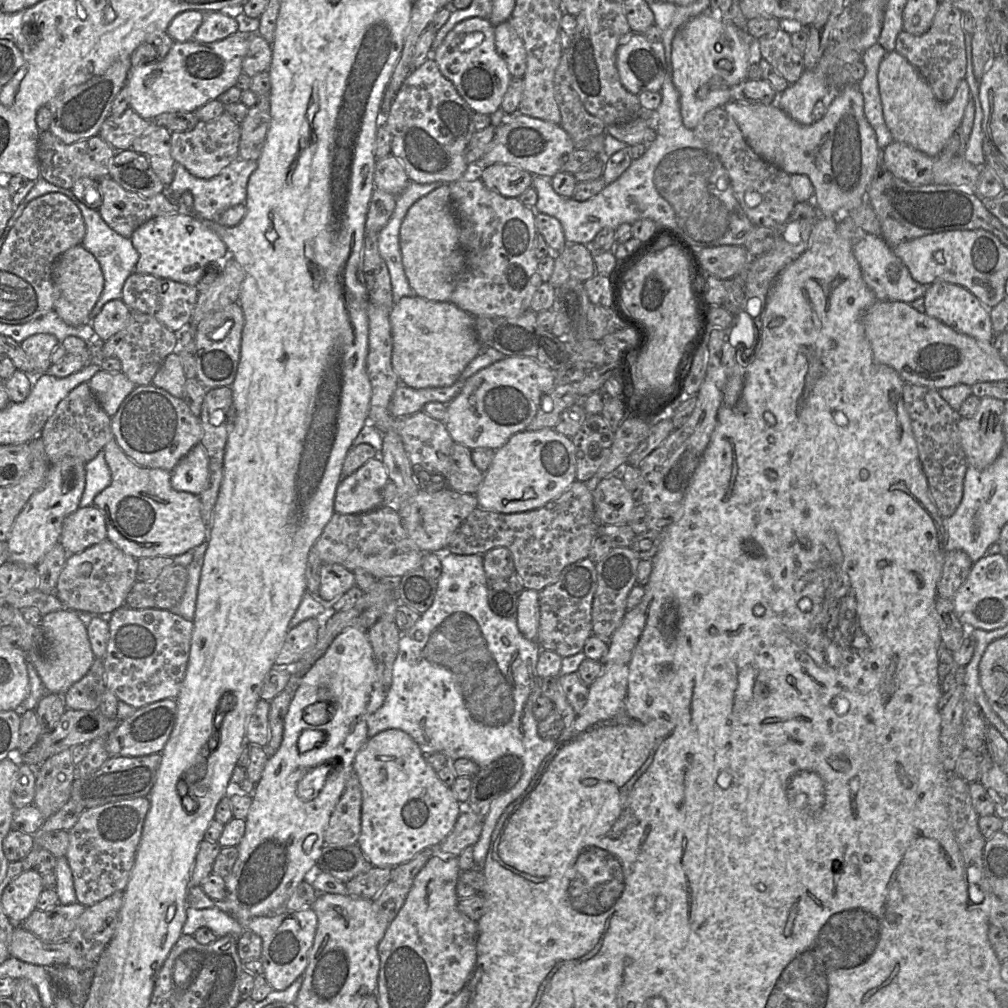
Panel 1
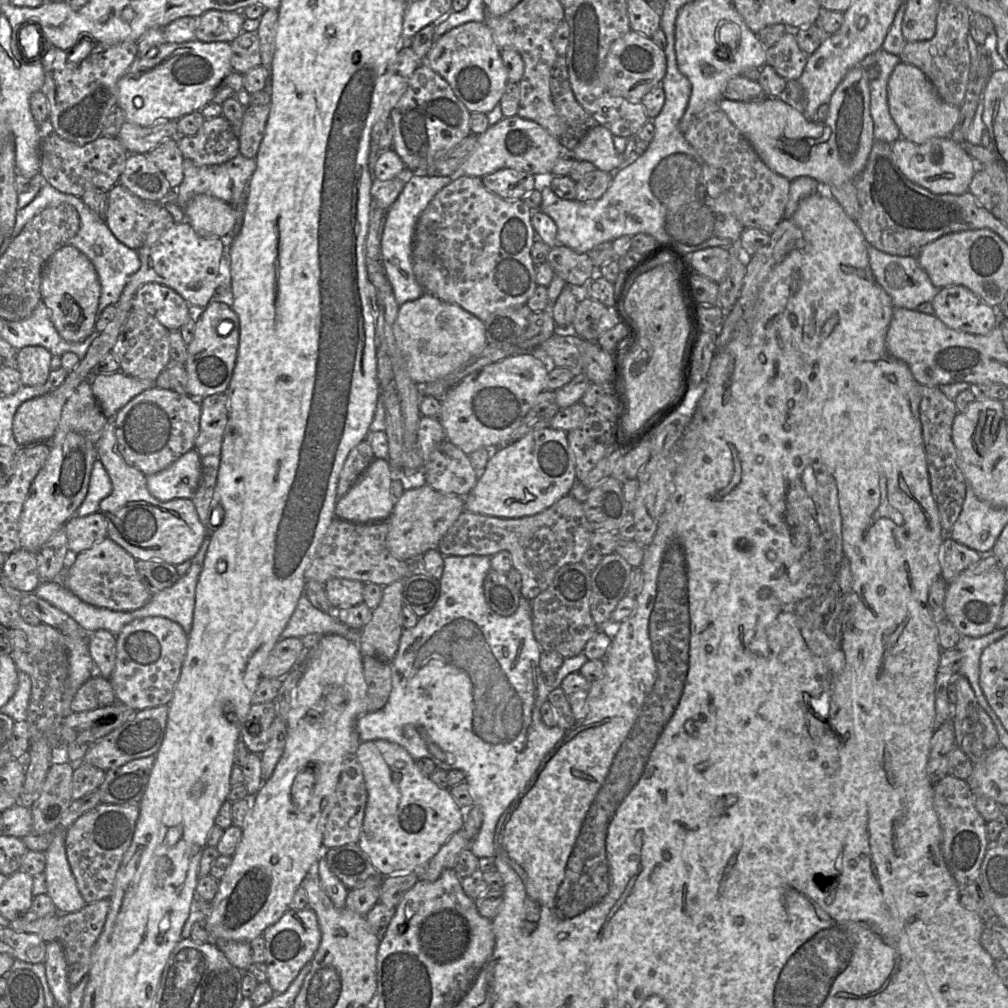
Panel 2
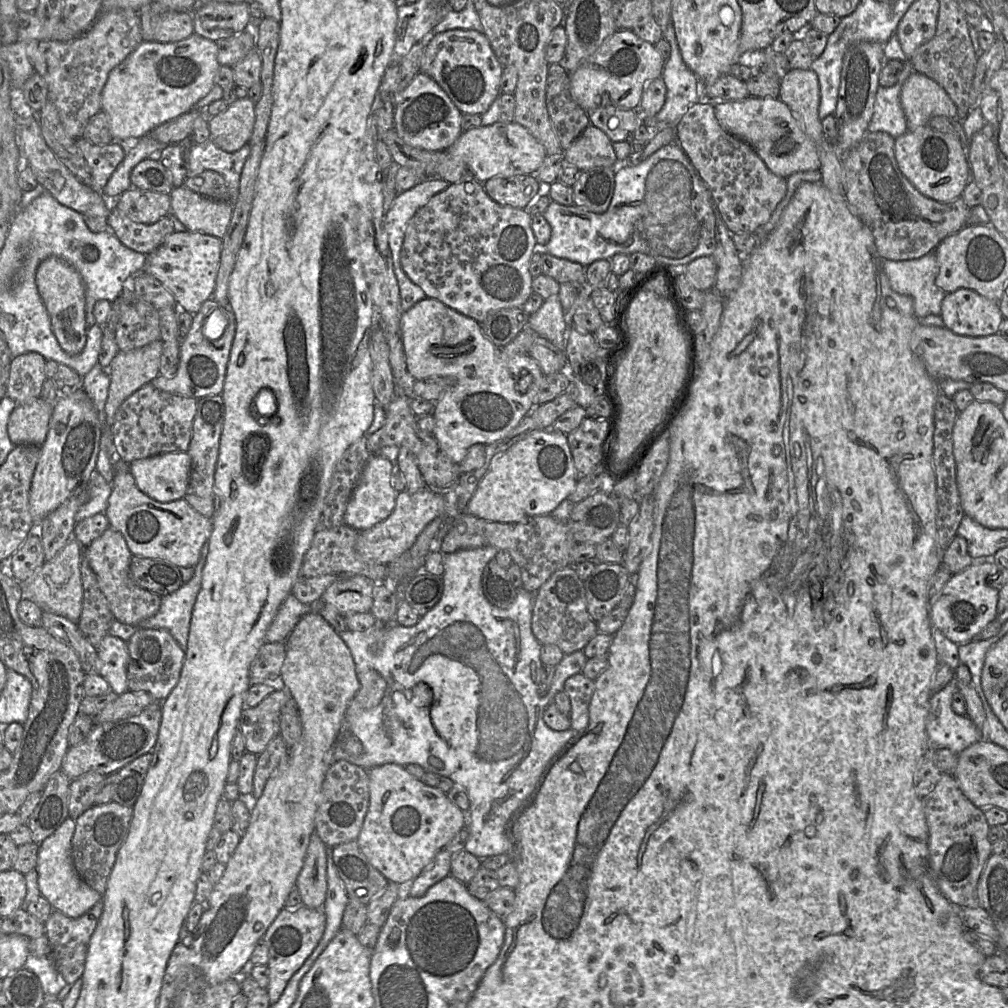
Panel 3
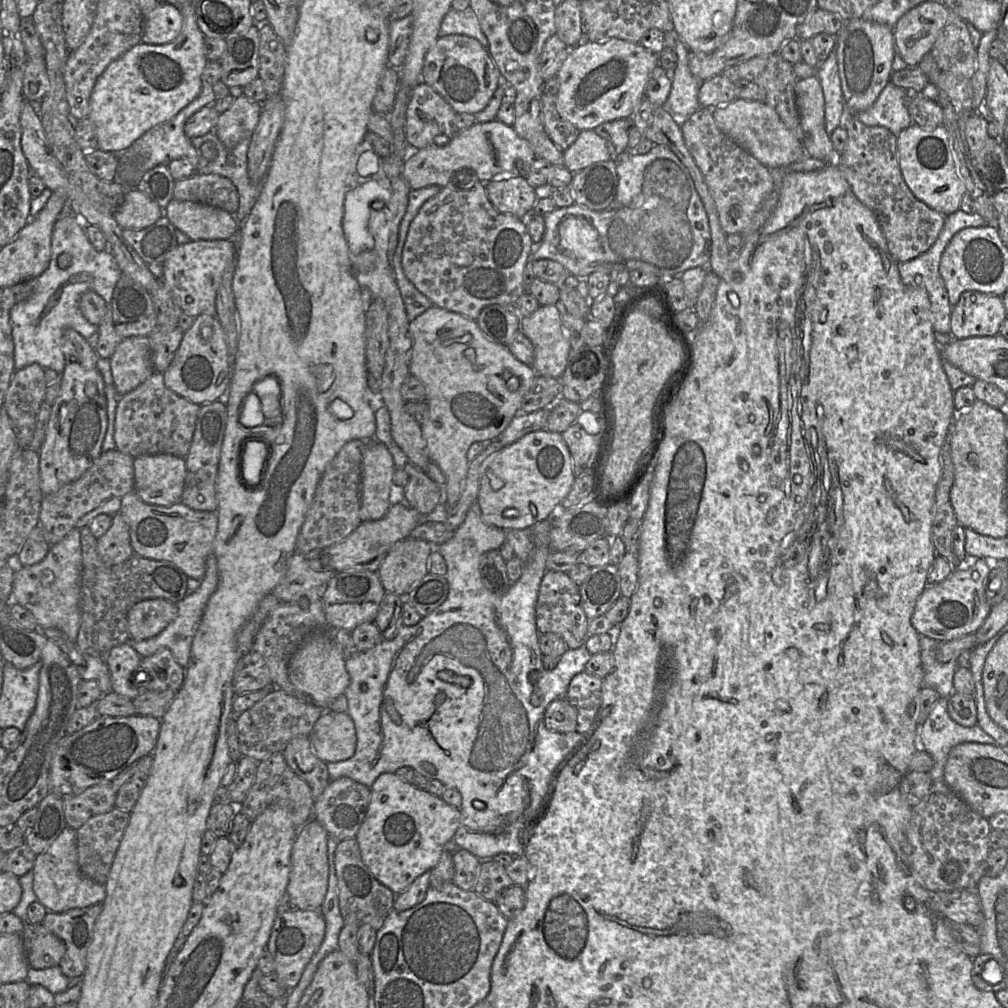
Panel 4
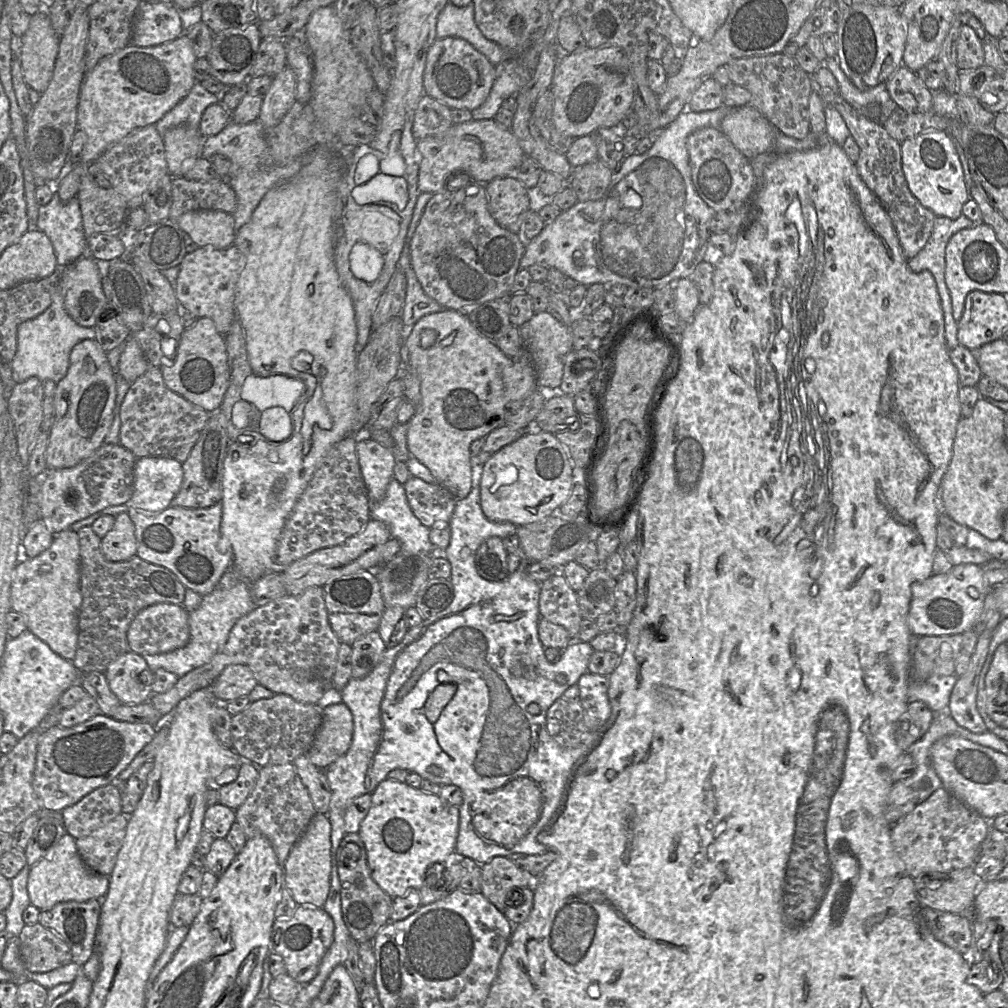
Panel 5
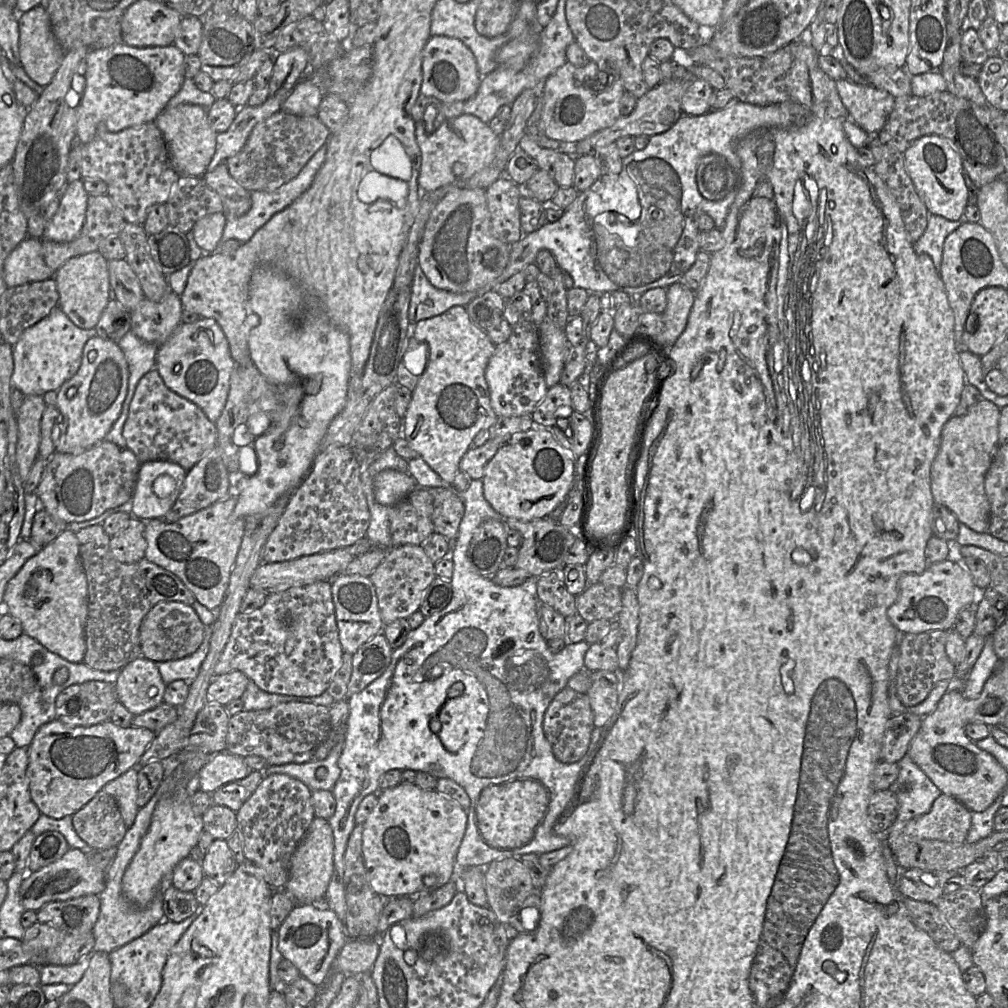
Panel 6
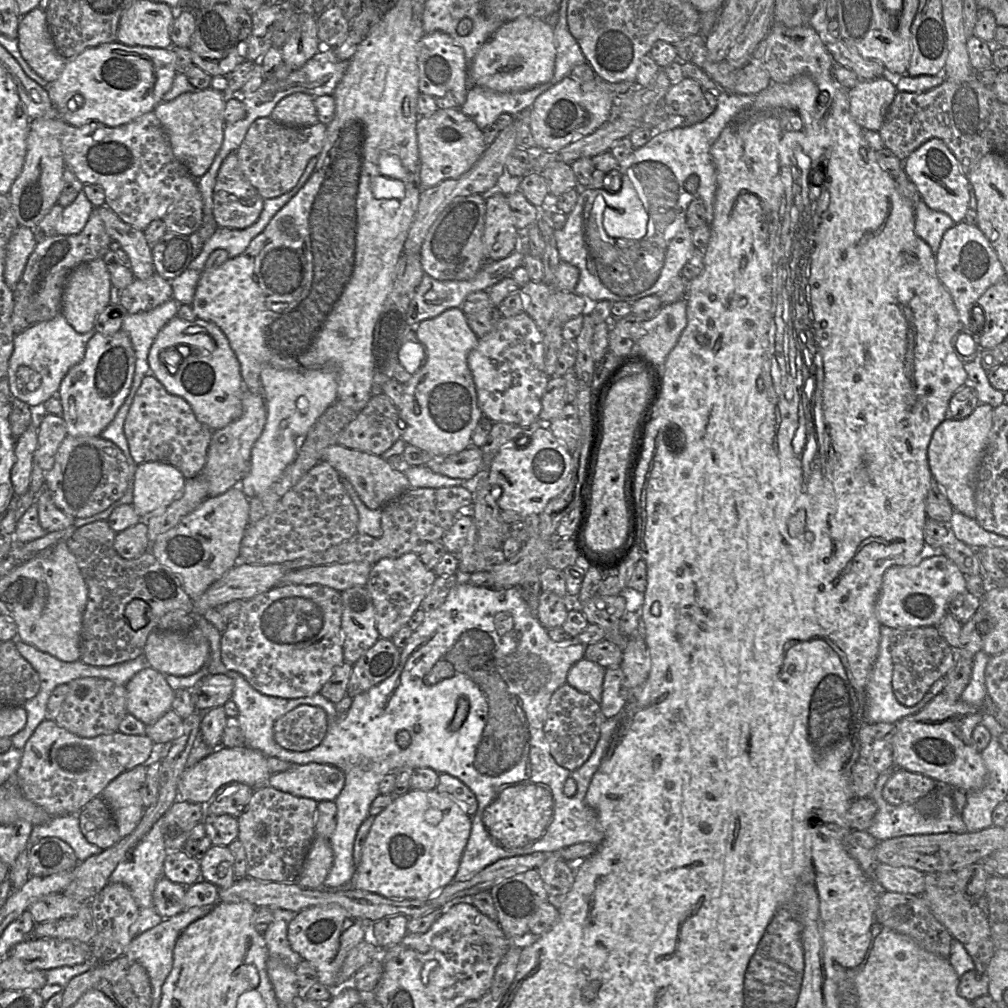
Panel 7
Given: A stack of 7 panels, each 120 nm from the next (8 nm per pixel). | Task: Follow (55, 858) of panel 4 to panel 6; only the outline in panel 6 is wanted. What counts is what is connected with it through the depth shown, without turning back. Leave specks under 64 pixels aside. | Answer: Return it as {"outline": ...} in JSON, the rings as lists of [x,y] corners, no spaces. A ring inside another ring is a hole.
{"outline":[[[70,848],[59,860],[35,872],[27,872],[19,889],[24,910],[37,911],[44,905],[65,901],[86,895],[98,895],[104,890],[106,871],[99,868],[92,860],[76,848]]]}

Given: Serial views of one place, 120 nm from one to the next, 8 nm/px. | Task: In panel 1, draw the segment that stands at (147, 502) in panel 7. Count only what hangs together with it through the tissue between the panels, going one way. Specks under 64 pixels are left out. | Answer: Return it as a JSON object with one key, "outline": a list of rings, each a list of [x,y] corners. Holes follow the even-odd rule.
{"outline":[[[199,443],[175,466],[171,472],[174,490],[199,496],[209,483],[209,457]]]}

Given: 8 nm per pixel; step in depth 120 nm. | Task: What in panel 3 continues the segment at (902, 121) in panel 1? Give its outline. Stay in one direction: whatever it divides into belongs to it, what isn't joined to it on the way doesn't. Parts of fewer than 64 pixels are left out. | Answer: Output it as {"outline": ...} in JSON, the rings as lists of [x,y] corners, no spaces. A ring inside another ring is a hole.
{"outline":[[[912,72],[903,83],[900,102],[908,130],[928,125],[935,116],[949,119],[957,116],[957,107],[947,92],[938,83],[918,72]]]}

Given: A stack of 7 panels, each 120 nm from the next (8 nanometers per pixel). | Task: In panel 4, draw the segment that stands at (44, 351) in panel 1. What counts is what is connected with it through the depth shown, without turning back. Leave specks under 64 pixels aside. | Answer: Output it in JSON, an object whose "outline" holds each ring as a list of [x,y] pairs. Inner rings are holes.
{"outline":[[[38,363],[14,372],[3,408],[15,429],[35,428],[47,387],[45,368]]]}

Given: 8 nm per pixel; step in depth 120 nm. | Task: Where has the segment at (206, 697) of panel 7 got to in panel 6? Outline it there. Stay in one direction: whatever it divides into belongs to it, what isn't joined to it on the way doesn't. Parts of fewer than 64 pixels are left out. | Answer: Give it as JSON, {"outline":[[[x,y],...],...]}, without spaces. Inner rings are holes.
{"outline":[[[233,671],[214,677],[207,690],[207,701],[226,706],[240,699],[250,679],[241,671]]]}

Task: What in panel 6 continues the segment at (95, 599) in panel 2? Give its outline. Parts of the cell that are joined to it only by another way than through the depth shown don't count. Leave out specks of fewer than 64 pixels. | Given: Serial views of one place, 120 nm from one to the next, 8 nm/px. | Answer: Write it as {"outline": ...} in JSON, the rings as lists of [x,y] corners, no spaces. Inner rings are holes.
{"outline":[[[130,514],[130,521],[126,528],[122,529],[110,539],[110,551],[113,557],[121,563],[131,564],[140,561],[145,557],[147,541],[145,538],[145,523]],[[159,602],[143,618],[140,631],[142,656],[156,663],[186,657],[203,642],[205,625],[192,606],[180,602]]]}

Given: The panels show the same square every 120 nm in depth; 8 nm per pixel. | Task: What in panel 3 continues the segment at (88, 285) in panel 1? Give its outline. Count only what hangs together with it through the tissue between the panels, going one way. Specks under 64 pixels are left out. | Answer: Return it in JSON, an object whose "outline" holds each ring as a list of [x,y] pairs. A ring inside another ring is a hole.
{"outline":[[[50,256],[39,265],[36,284],[59,345],[69,355],[81,353],[86,344],[88,328],[85,317],[85,290],[79,273],[63,259]]]}

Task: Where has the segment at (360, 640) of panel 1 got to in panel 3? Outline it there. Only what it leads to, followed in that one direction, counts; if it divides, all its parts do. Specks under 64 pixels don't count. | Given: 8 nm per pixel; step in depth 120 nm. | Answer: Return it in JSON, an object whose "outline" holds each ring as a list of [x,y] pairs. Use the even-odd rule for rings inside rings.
{"outline":[[[316,607],[314,611],[304,615],[297,623],[293,631],[290,633],[285,641],[286,643],[286,655],[281,669],[280,683],[289,692],[293,698],[299,713],[299,717],[302,724],[302,736],[301,739],[288,749],[287,759],[282,762],[276,771],[268,779],[261,796],[255,801],[255,804],[251,810],[249,824],[244,836],[240,839],[240,842],[234,852],[232,853],[229,861],[226,864],[225,871],[220,878],[219,882],[214,885],[214,889],[209,897],[209,900],[205,904],[205,911],[202,914],[198,927],[195,932],[192,932],[194,941],[191,949],[199,957],[198,969],[210,986],[218,985],[232,977],[239,976],[242,980],[242,971],[250,963],[250,957],[258,943],[262,942],[262,939],[269,929],[273,921],[278,916],[279,912],[285,907],[285,902],[290,892],[296,888],[296,881],[299,873],[303,867],[304,859],[306,856],[307,848],[310,842],[311,835],[315,832],[315,815],[319,805],[319,795],[322,790],[322,784],[325,779],[326,773],[332,761],[333,748],[337,742],[339,734],[345,727],[345,714],[351,701],[356,696],[360,689],[360,682],[357,676],[355,663],[352,654],[340,638],[338,633],[331,627],[331,625],[318,613]]]}

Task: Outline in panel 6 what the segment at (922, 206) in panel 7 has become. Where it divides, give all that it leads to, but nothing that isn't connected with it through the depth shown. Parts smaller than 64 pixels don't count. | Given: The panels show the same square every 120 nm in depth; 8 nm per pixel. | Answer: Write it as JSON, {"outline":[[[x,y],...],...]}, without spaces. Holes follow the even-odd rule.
{"outline":[[[929,214],[925,232],[913,244],[914,251],[930,256],[936,271],[940,274],[945,239],[967,221],[964,215],[958,221],[949,221],[944,217]]]}

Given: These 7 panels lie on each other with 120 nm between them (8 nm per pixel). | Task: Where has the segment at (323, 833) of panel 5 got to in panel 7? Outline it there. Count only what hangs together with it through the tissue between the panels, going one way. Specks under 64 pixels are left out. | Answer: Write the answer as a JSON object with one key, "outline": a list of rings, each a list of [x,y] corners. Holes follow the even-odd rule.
{"outline":[[[315,836],[302,865],[297,884],[303,889],[323,889],[333,861],[334,853],[330,838]]]}

